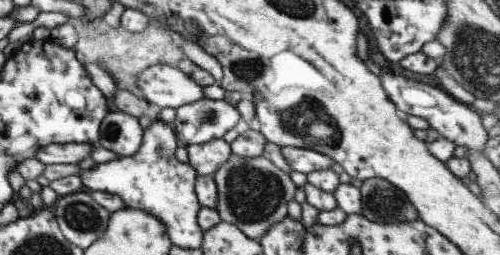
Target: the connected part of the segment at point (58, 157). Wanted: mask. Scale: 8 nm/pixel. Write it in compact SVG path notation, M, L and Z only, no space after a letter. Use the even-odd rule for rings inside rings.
M50 143L42 146L37 150L35 158L43 165L50 164L72 164L81 162L84 158L89 158L92 147L96 144L84 143L66 143L59 145L58 143Z

